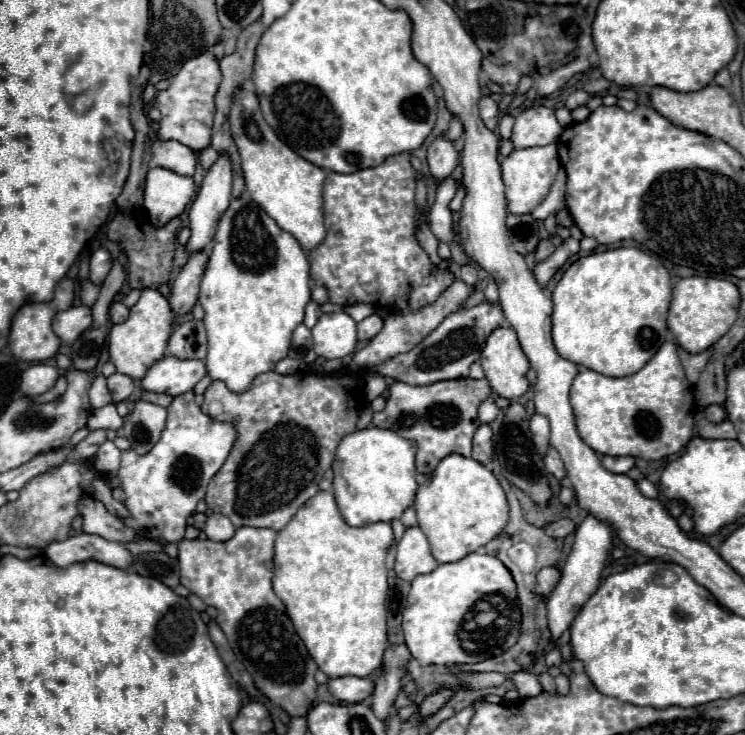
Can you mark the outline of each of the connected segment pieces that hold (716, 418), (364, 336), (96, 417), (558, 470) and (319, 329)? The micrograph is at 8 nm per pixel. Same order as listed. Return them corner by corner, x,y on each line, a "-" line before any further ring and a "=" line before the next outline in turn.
716,404
704,408
704,416
706,416
706,420
710,420
710,422
722,422
722,420
726,420
724,408
722,408
722,406
716,406
=
378,314
364,318
362,322
358,322
358,340
370,340
374,338
380,330
382,330
382,318
=
106,404
94,410
88,418
88,428
94,430
118,430
124,424
124,418
116,412
114,404
=
548,448
548,452
546,452
546,456
544,456
544,466
546,466
546,470
552,474
552,476
556,476
558,480
562,480
564,476
566,476
566,470
564,470
564,464
562,464
562,460
560,460
560,454
556,452
556,448
=
346,312
322,314
312,328
312,338
318,356
344,358
356,348
356,322

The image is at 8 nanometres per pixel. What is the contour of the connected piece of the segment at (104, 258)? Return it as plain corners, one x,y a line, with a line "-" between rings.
98,248
98,250
92,254
92,258
90,258
90,280
100,286
102,280
106,278
106,274
108,274
110,266
112,266
112,256
110,256
110,252
104,250
104,248

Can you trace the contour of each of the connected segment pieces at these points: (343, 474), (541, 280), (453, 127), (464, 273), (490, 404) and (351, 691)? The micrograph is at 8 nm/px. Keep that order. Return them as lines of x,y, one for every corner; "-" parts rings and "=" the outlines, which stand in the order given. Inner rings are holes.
376,426
356,430
342,438
332,464
332,488
346,524
366,526
372,522
392,522
414,504
414,494
418,488
414,454
414,442
=
568,238
560,248
556,248
556,252
554,252
548,260
536,264
536,268
532,270
536,282
538,282
540,286
546,286
546,284
550,282
550,278
560,270
560,266
564,266
564,262
566,262
572,254
576,254
578,250
580,250
578,240
=
452,118
452,122
450,122
450,128
448,128
448,132
446,132
446,136
452,140
452,142
460,142
460,138
464,136
464,124
458,120
458,118
=
464,264
462,270
460,270
460,276
462,276
462,280
464,280
466,284
470,284
472,288
474,288
476,282
478,282
478,272
476,272
476,266
474,266
474,264
=
486,398
478,408
478,418
480,418
480,422
490,424
498,416
498,412
500,412
500,408
494,404
494,398
=
344,676
336,680
328,680
328,690
340,702
362,702
374,692
374,682
370,678

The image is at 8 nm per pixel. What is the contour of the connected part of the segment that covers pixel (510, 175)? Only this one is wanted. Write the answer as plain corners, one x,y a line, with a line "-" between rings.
556,144
512,150
512,154
502,160
502,180
506,186
508,212
530,214
548,194
558,170
560,170
560,160
558,160
558,152
556,152

